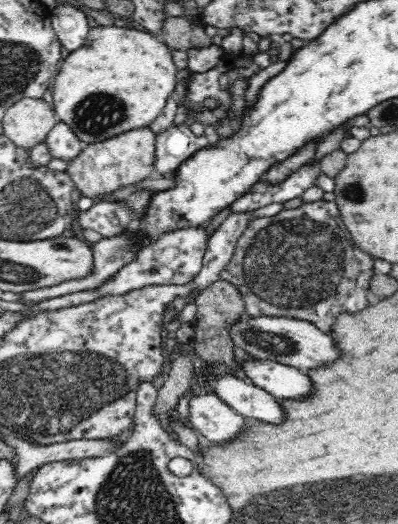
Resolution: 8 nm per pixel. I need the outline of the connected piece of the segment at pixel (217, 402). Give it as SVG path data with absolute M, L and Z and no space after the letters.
M194 395L189 401L189 420L194 431L209 443L225 444L238 435L248 418L216 395Z

